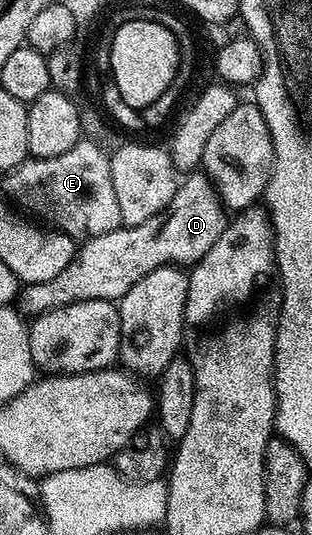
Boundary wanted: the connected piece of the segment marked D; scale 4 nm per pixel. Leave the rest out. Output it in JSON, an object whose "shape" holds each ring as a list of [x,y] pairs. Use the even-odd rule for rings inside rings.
{"shape":[[[189,173],[177,184],[175,197],[165,210],[147,217],[134,227],[120,226],[111,233],[103,233],[94,239],[86,239],[77,248],[71,265],[51,281],[26,283],[19,291],[19,311],[22,316],[36,317],[56,307],[66,307],[88,299],[119,301],[147,273],[170,265],[198,263],[219,241],[227,222],[227,208],[217,194],[217,188],[204,173]],[[198,174],[198,175],[197,175]],[[186,263],[186,264],[185,264]]]}

